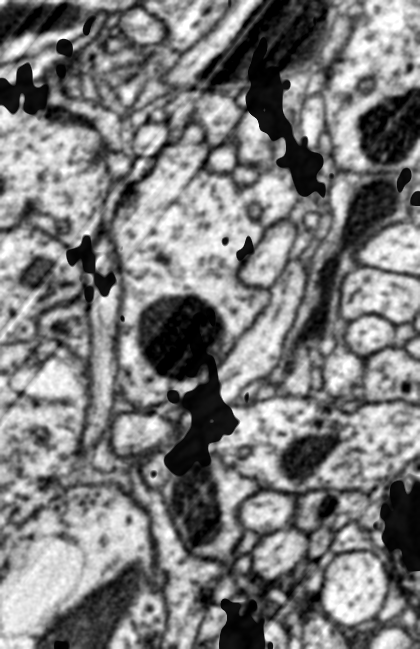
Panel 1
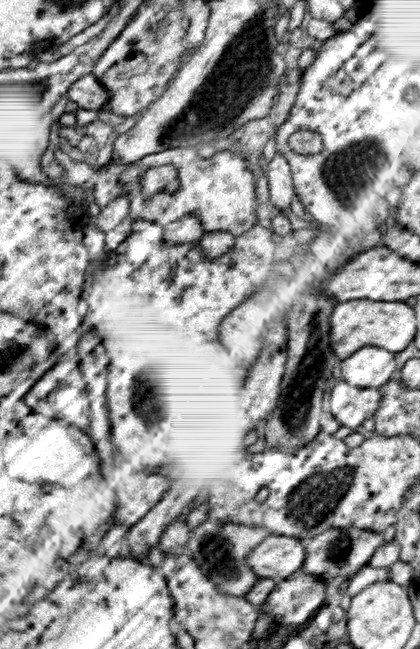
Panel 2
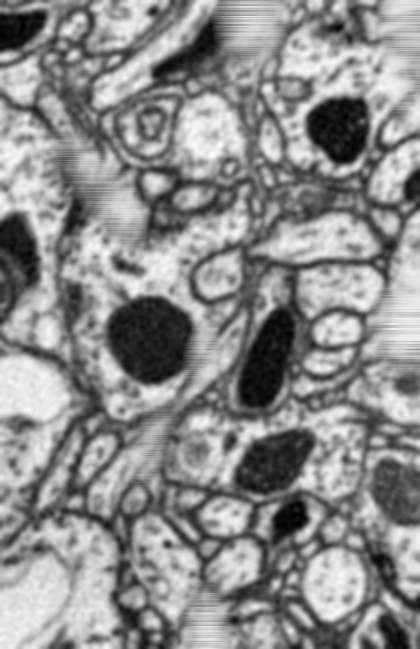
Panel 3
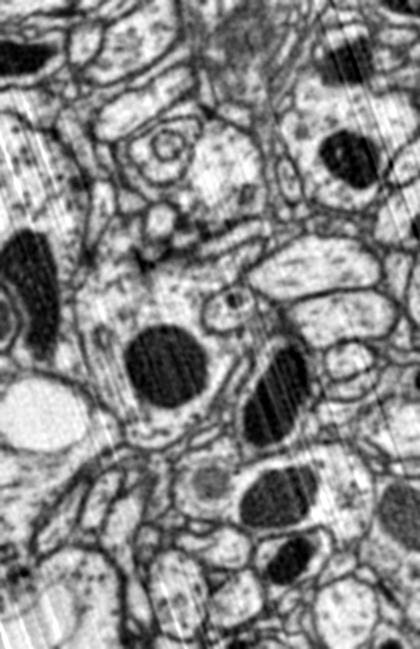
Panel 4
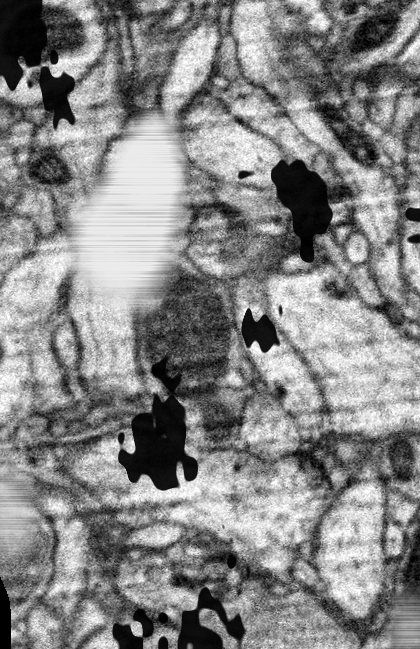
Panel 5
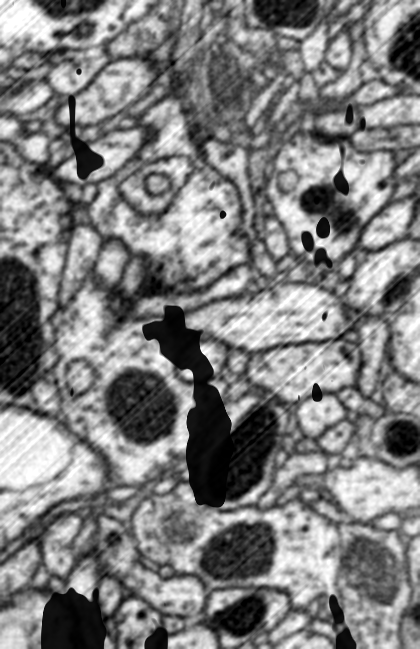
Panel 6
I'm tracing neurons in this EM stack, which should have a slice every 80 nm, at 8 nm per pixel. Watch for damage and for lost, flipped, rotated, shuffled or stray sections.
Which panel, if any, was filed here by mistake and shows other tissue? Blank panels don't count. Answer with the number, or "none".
5

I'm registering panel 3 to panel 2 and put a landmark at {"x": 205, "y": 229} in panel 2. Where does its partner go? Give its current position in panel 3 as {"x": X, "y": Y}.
{"x": 195, "y": 170}

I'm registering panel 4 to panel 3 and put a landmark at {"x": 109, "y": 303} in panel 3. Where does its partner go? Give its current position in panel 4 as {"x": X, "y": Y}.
{"x": 127, "y": 329}

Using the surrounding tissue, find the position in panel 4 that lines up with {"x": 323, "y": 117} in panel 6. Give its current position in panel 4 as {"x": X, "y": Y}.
{"x": 329, "y": 67}

